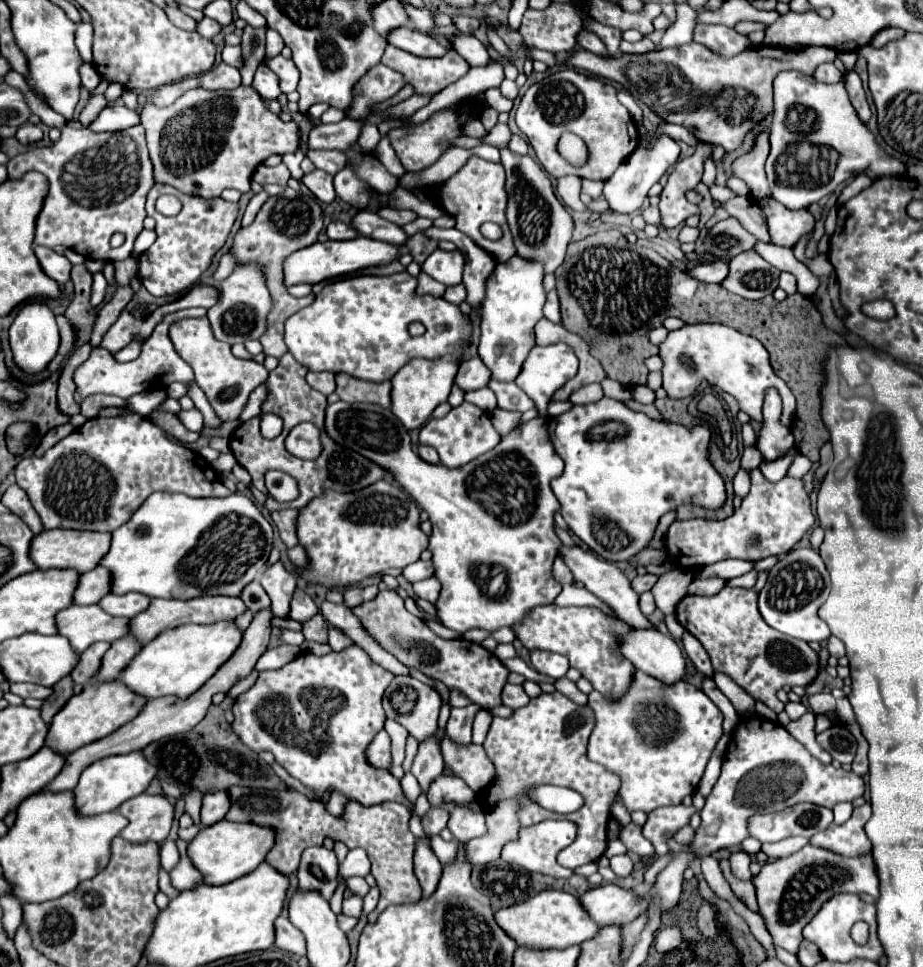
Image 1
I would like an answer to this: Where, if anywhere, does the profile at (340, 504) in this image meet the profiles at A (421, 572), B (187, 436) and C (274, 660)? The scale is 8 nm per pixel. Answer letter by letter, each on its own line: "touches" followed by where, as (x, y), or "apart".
A: touches (411, 562)
B: apart
C: apart

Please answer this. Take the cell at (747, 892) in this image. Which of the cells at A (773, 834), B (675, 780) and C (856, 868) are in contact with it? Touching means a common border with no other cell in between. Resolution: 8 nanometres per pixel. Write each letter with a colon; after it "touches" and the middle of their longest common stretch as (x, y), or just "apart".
A: apart
B: apart
C: touches (755, 895)

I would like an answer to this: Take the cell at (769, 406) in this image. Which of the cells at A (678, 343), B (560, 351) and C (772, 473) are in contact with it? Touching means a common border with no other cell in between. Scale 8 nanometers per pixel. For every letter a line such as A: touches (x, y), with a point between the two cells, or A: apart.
A: touches (781, 406)
B: apart
C: touches (779, 456)

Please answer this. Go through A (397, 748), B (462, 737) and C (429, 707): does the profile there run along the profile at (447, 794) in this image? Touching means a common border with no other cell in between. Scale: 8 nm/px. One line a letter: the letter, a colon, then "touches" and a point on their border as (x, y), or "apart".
A: apart
B: apart
C: apart

